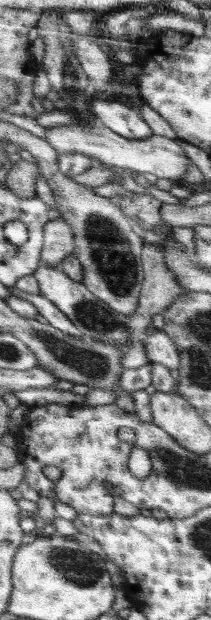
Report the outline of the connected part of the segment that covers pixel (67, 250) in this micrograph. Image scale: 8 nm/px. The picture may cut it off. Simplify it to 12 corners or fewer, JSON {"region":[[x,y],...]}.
{"region":[[44,225],[41,262],[57,268],[75,249],[72,225]]}

